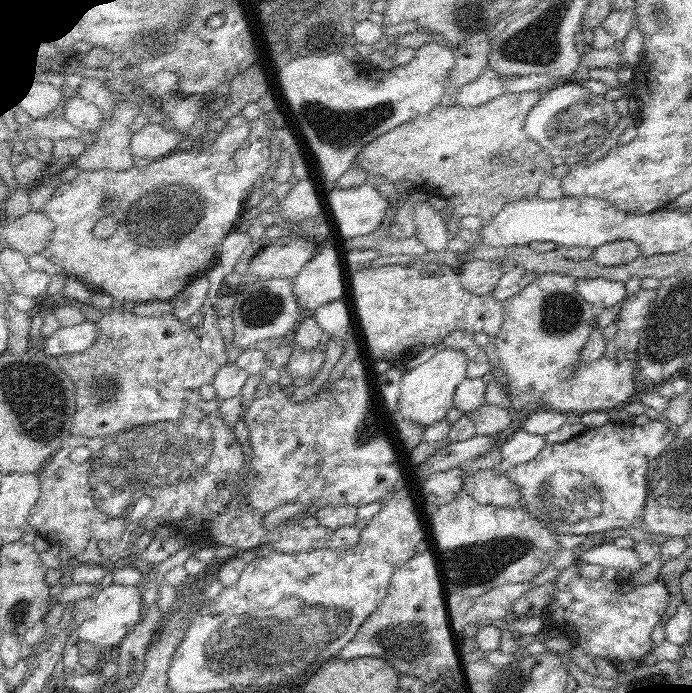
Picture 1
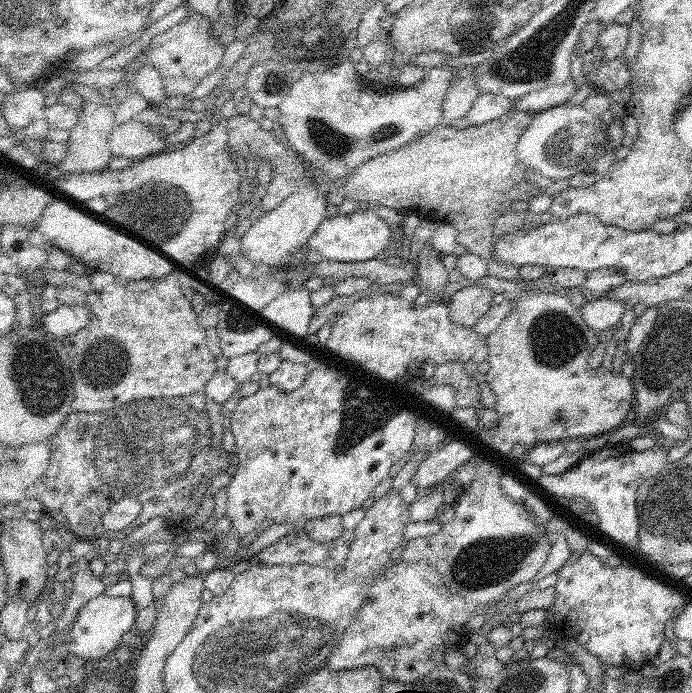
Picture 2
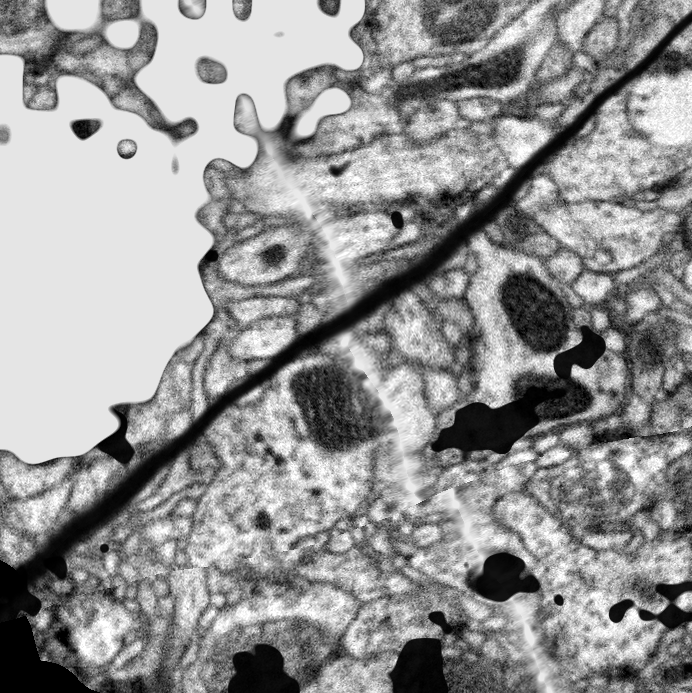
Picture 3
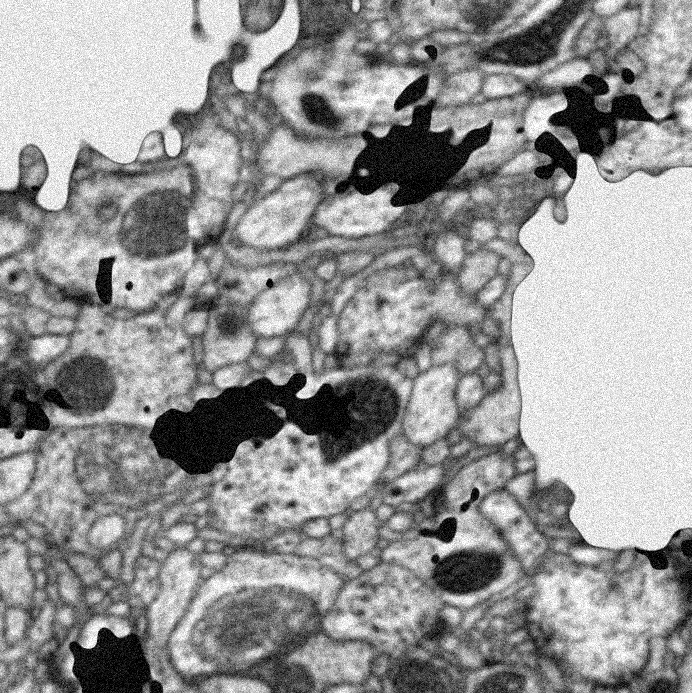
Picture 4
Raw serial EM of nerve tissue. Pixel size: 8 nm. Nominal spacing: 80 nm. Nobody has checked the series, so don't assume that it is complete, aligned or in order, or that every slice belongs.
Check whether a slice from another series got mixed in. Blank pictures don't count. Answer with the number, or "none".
none

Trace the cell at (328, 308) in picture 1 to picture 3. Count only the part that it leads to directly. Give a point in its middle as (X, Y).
(311, 460)

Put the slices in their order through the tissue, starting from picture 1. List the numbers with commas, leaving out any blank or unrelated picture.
1, 2, 4, 3

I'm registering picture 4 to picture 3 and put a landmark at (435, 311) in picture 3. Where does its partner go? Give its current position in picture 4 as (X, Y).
(464, 325)

